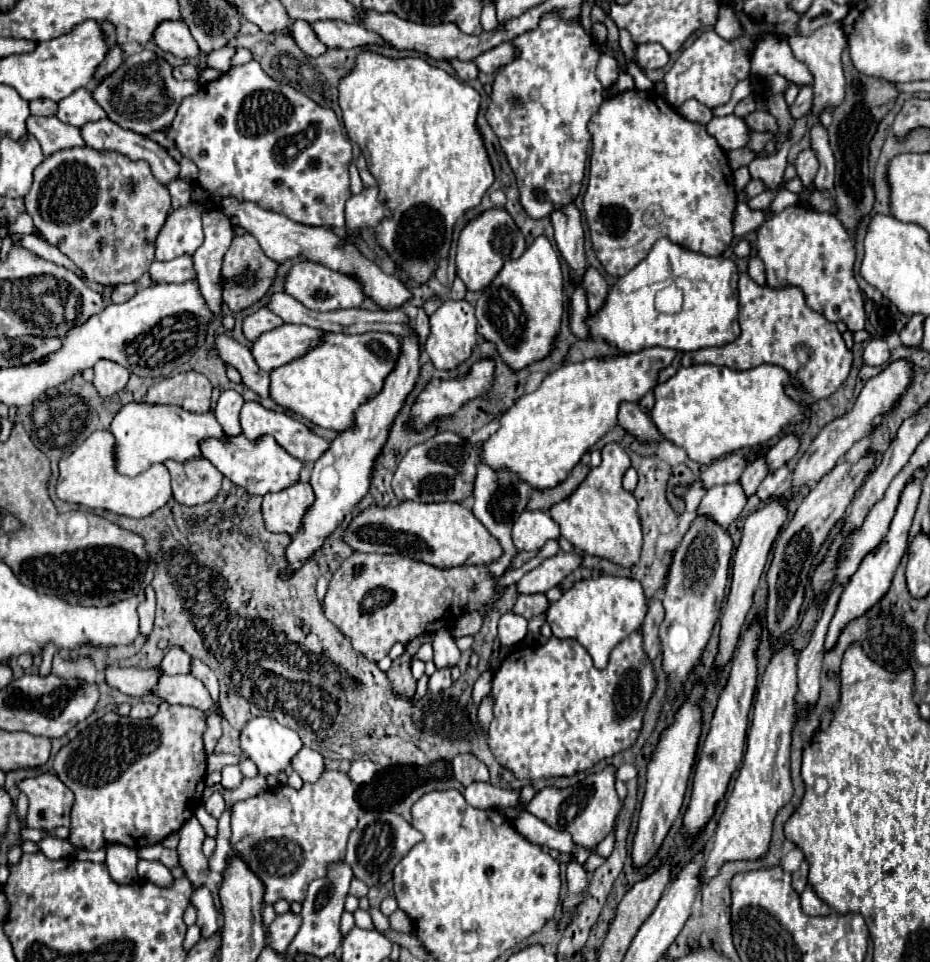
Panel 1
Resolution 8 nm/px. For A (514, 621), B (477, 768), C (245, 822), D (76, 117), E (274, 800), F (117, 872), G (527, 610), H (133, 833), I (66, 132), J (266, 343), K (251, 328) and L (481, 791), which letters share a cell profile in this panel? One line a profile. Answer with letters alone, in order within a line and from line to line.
A
B
C E
D
F
G
H
I
J
K
L

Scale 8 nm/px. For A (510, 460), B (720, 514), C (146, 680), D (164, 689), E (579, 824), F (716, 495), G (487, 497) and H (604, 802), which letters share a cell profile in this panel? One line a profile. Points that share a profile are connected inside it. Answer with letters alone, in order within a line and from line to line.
A
B F
C
D
E H
G

